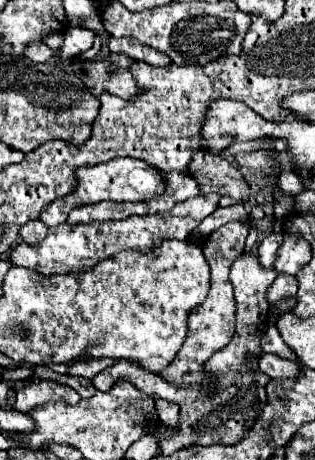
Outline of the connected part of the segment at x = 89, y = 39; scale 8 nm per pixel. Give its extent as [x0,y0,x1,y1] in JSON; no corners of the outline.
[62,28,94,62]

